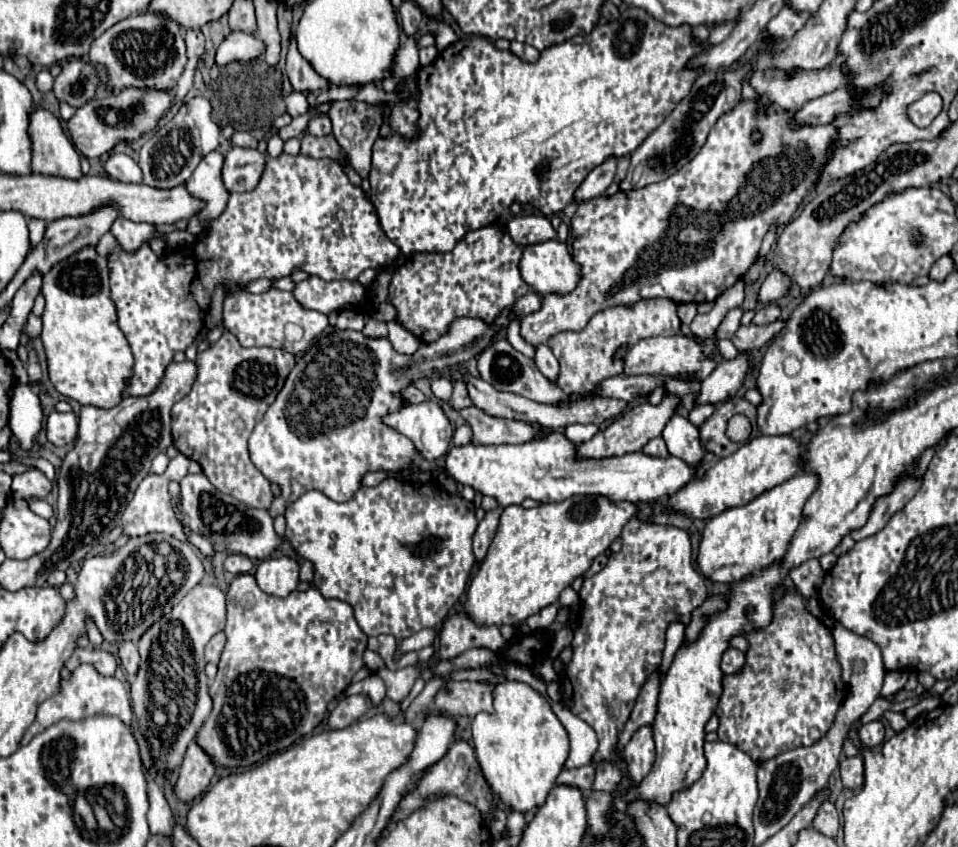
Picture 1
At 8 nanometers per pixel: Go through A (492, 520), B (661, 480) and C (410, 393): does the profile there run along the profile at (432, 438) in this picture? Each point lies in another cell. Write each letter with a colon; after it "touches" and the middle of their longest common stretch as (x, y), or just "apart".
A: apart
B: touches (447, 451)
C: touches (413, 403)

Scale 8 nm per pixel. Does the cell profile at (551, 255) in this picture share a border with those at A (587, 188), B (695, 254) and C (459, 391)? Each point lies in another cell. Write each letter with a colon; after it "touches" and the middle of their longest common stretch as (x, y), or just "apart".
A: apart
B: touches (577, 282)
C: apart

